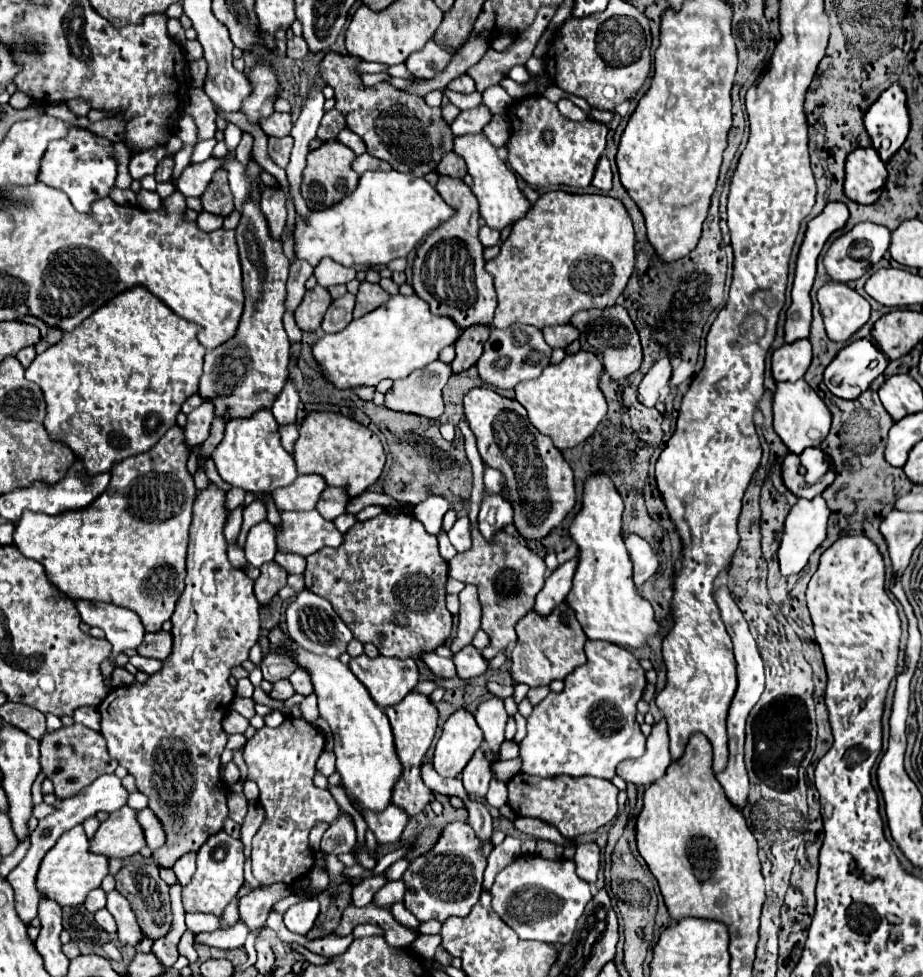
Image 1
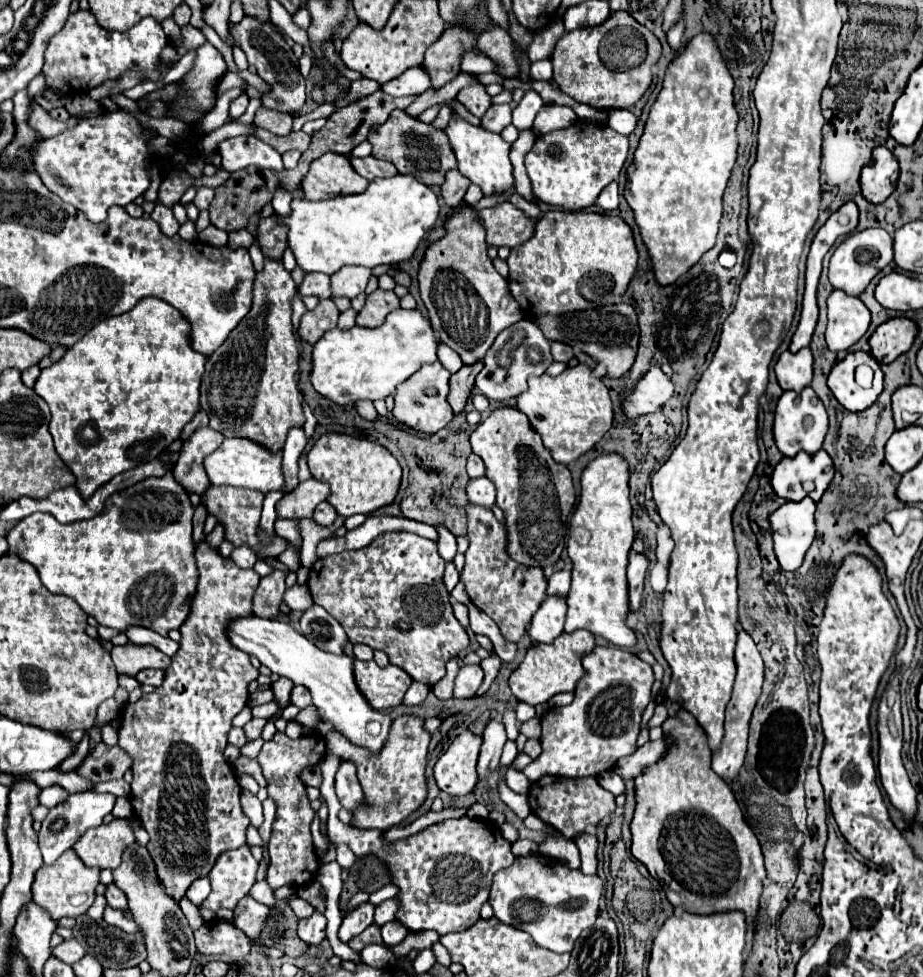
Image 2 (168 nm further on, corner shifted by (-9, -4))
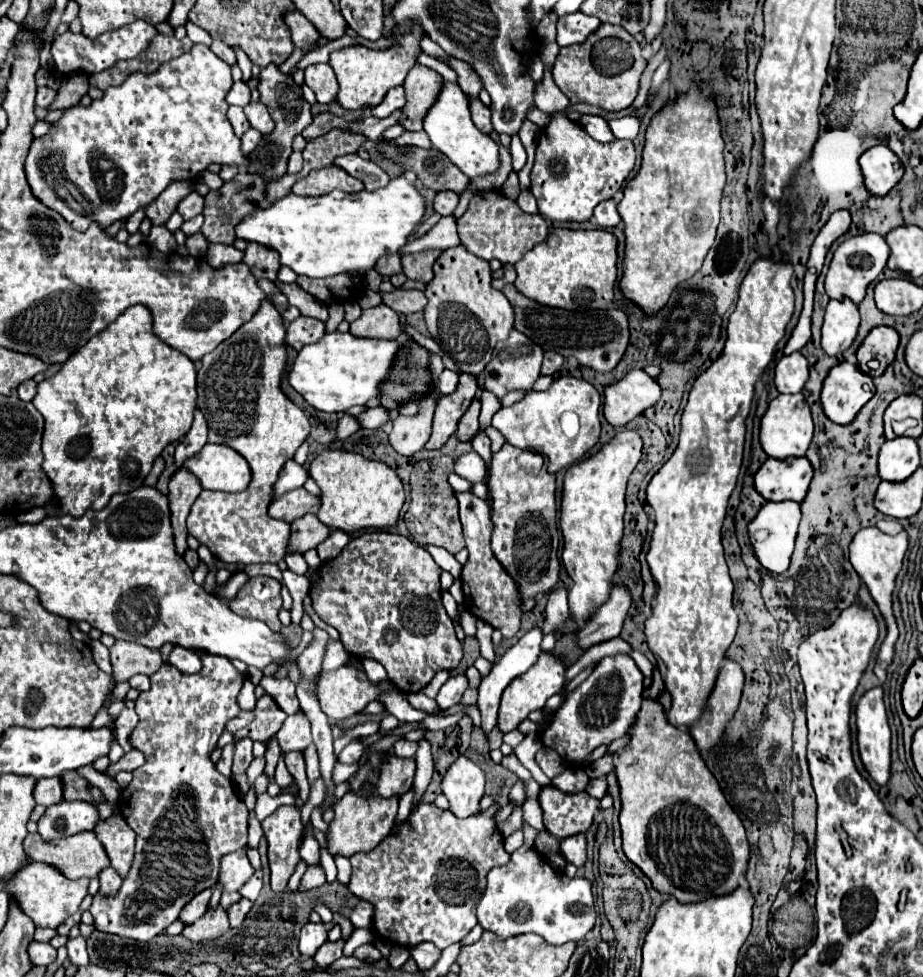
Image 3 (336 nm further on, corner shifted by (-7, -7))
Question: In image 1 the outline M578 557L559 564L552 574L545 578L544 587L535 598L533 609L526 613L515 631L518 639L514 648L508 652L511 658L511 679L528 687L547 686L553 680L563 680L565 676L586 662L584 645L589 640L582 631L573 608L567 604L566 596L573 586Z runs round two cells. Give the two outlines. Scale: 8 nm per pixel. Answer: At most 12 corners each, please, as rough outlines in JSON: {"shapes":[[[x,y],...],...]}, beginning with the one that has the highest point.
{"shapes":[[[578,557],[545,578],[533,609],[547,616],[573,586]],[[567,600],[515,627],[511,679],[547,686],[586,662]]]}

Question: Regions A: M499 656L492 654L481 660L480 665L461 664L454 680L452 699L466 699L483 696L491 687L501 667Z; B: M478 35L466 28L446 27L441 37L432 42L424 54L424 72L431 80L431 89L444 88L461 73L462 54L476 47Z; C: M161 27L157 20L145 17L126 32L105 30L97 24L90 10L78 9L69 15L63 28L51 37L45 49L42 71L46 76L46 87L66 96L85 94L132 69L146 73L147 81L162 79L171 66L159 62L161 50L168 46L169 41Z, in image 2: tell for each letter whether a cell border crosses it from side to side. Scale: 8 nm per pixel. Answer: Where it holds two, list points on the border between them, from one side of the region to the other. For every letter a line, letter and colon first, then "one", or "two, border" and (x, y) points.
A: two, border (480, 664), (483, 676), (474, 695)
B: one
C: one

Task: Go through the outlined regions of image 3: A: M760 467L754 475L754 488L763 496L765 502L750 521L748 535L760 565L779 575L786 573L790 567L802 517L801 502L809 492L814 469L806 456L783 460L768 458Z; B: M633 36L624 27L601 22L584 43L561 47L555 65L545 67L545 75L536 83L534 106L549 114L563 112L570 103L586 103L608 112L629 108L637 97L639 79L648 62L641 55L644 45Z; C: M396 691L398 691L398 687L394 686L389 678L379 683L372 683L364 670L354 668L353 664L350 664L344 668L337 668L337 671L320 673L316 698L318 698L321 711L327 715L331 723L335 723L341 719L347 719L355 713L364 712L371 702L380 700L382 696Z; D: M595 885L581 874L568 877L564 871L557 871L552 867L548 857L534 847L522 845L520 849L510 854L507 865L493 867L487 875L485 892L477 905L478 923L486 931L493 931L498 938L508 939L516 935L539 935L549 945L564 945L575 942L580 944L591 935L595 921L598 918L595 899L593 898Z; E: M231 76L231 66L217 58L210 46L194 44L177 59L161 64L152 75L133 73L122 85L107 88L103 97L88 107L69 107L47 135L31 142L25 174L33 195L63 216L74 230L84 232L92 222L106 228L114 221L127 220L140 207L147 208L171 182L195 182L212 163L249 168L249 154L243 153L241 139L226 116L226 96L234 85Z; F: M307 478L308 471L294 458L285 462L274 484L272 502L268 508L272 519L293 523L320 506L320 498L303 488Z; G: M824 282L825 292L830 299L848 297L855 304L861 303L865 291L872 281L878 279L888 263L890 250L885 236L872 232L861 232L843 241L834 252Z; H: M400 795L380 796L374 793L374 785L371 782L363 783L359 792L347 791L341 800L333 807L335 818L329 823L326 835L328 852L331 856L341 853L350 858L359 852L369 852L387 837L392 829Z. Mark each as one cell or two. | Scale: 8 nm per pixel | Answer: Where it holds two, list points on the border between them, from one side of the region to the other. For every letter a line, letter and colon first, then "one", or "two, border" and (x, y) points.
A: two, border (765, 501), (794, 500), (800, 502)
B: two, border (552, 68), (551, 76), (554, 83), (570, 102)
C: one
D: one
E: one
F: two, border (302, 487), (288, 490), (272, 500)
G: one
H: one

